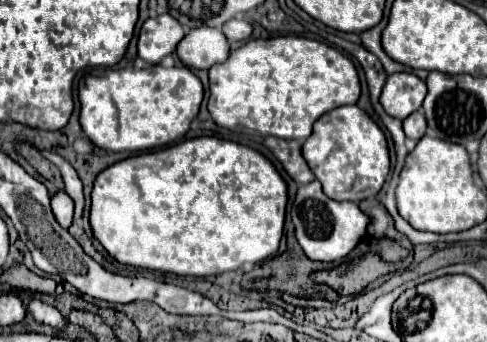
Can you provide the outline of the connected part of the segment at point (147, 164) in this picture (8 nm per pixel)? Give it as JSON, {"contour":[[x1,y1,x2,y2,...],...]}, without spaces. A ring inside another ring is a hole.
{"contour":[[202,136,139,153,102,170,92,188,90,226,94,238,120,264,204,278,272,256,280,246,286,202,286,182,266,156,230,140]]}

